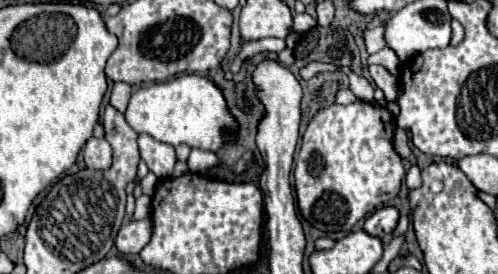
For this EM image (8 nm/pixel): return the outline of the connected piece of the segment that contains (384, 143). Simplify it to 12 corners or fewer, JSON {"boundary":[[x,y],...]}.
{"boundary":[[374,102],[316,112],[298,208],[350,232],[398,196],[396,120]]}

